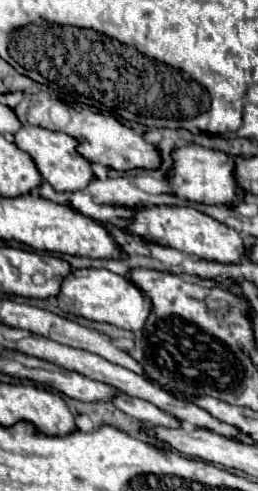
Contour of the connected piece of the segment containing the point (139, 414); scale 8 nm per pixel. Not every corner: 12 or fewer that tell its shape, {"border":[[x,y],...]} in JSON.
{"border":[[111,396],[111,404],[127,416],[179,428],[175,416],[155,408],[147,400],[127,396]]}

